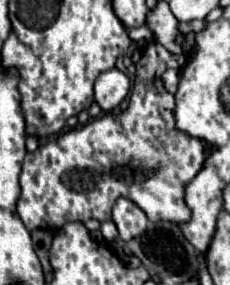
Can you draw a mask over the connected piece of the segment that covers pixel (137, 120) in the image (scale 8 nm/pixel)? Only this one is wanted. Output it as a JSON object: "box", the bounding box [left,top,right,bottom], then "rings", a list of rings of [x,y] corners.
{"box":[16,43,206,231],"rings":[[[148,43],[136,65],[136,87],[126,111],[114,117],[98,117],[26,155],[16,213],[28,231],[56,231],[70,221],[108,221],[118,197],[134,201],[152,223],[190,219],[190,209],[184,203],[184,185],[200,171],[206,143],[180,133],[174,125],[174,97],[160,81],[168,61],[170,67],[184,63],[182,57],[174,57],[160,43]]]}

